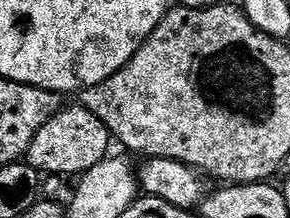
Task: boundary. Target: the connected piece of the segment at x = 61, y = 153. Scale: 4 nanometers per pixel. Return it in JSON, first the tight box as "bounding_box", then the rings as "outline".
{"bounding_box":[25,106,112,178],"outline":[[[66,106],[48,122],[44,122],[44,126],[40,126],[36,138],[32,138],[25,159],[38,173],[47,177],[78,178],[82,173],[92,170],[92,166],[101,160],[107,159],[110,140],[112,144],[111,132],[104,126],[104,122],[100,122],[100,118],[96,118],[94,112],[89,112],[84,106]]]}

